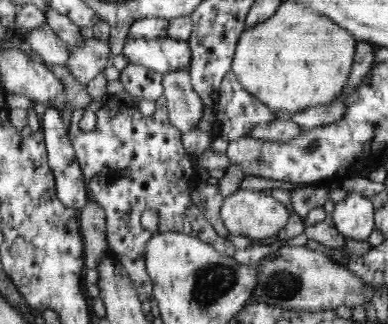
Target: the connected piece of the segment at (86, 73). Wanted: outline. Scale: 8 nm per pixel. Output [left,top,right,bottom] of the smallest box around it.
[67,37,114,85]

